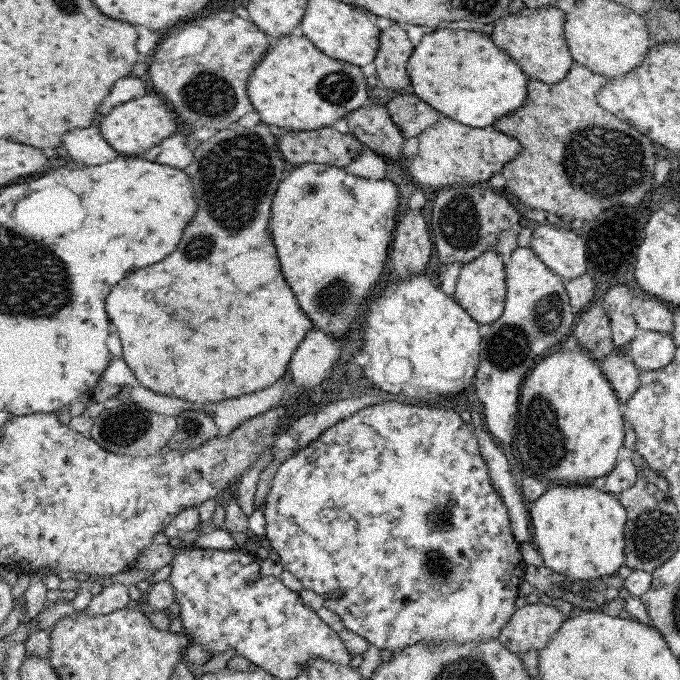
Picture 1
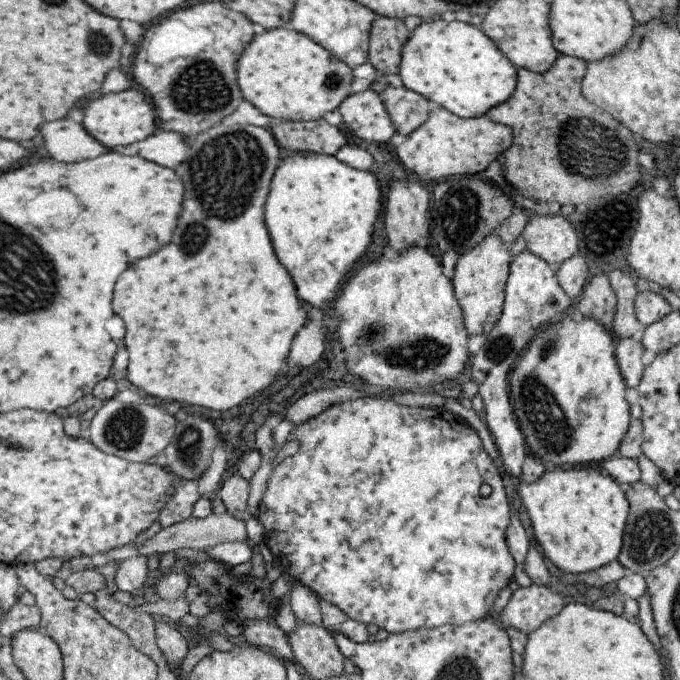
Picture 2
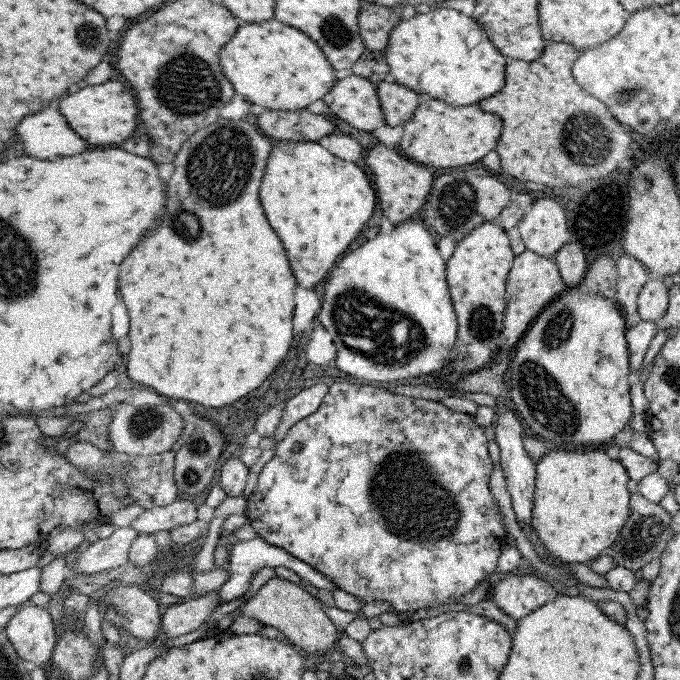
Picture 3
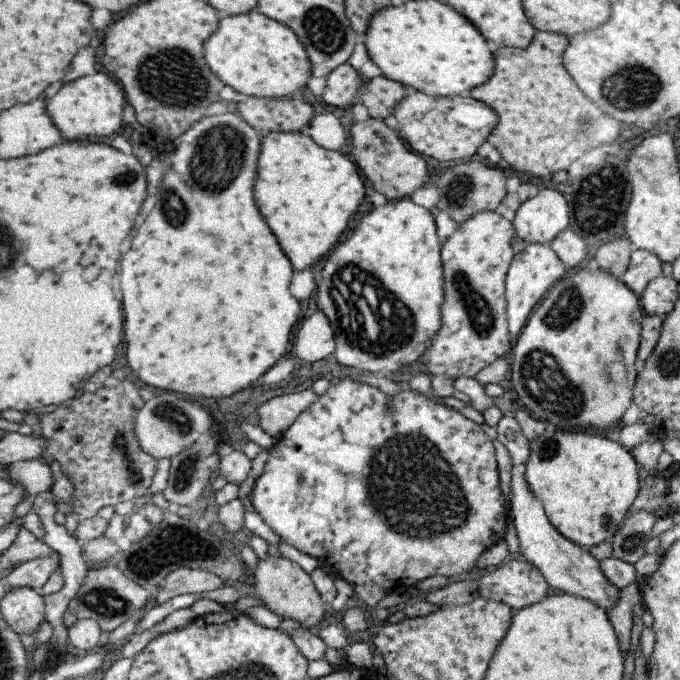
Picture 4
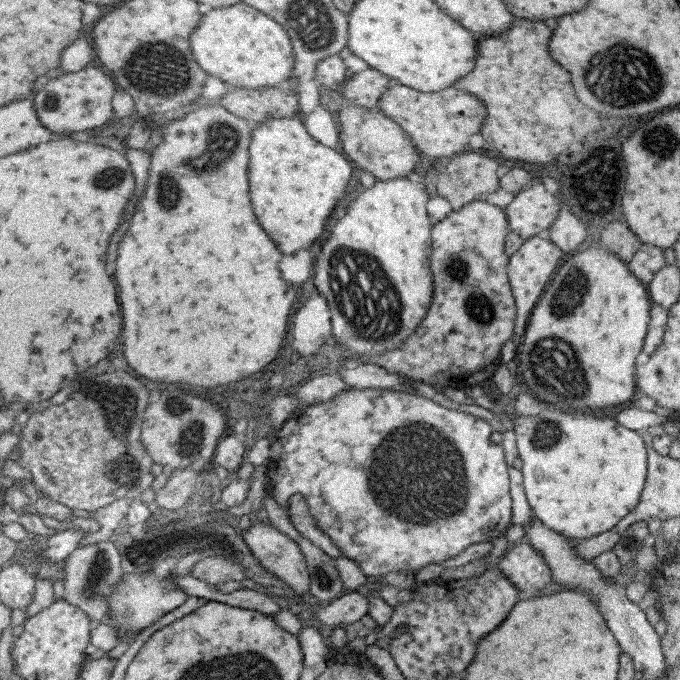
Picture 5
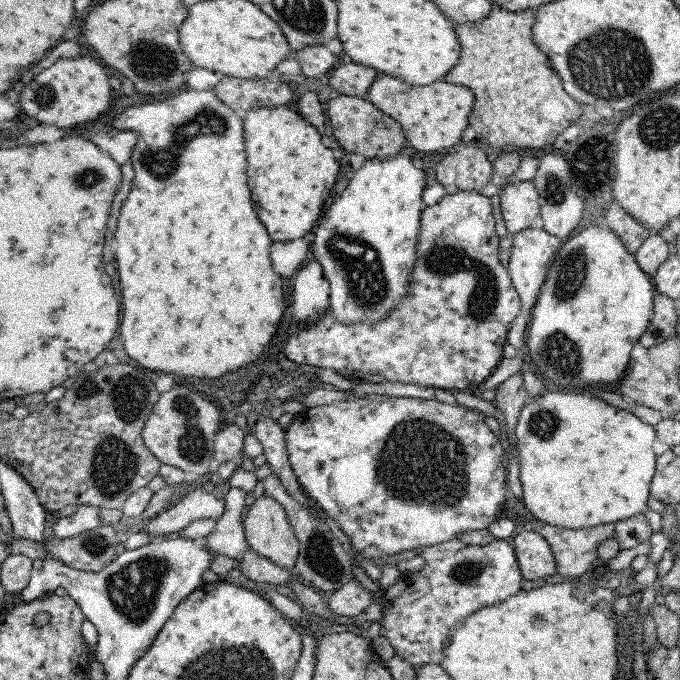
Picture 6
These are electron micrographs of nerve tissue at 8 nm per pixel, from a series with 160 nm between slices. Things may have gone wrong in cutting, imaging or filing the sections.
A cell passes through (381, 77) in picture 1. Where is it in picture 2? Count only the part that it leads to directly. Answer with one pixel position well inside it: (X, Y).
(387, 36)

